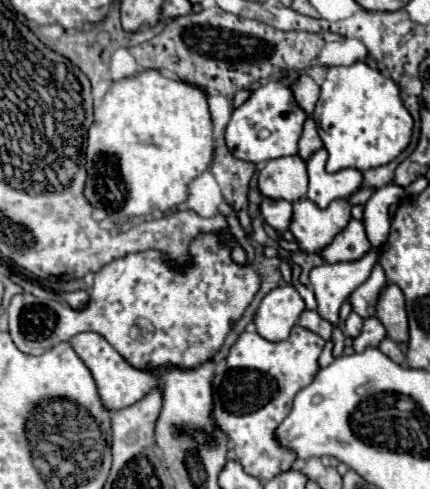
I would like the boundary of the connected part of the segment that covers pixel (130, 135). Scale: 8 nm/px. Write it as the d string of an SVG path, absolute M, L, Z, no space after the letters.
M144 70L142 74L138 74L136 78L122 78L118 82L114 82L110 86L110 90L106 92L106 96L102 98L100 106L96 106L94 110L94 122L88 130L88 146L86 146L86 172L88 172L88 180L84 186L84 198L90 202L90 206L94 208L94 216L96 220L110 220L116 226L122 224L126 218L140 218L140 216L148 216L154 208L160 212L170 212L180 208L186 198L188 198L188 184L198 178L200 174L204 174L210 168L212 162L212 148L214 148L214 138L212 138L212 120L210 120L210 112L208 112L208 104L206 104L206 94L204 90L200 90L198 86L192 84L184 84L180 80L172 80L162 76L158 70Z

